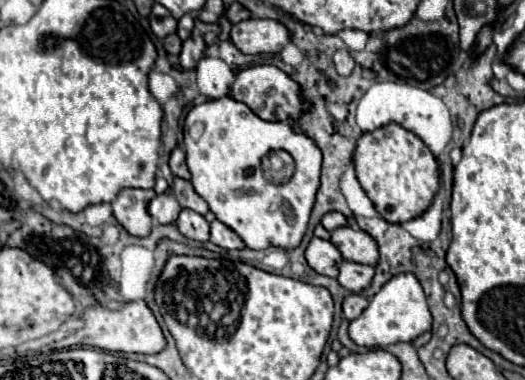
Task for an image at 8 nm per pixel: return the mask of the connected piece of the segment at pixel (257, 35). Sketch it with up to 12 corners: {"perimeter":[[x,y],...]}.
{"perimeter":[[279,20],[233,24],[231,42],[243,54],[277,54],[291,42]]}

